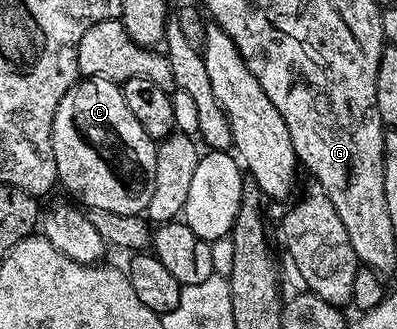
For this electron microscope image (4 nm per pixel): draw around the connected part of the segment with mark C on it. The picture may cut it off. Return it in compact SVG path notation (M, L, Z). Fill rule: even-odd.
M81 78L69 87L55 110L53 153L60 187L65 187L74 197L69 196L86 209L132 216L140 216L148 209L151 194L155 190L157 144L148 136L139 119L127 108L120 83Z

